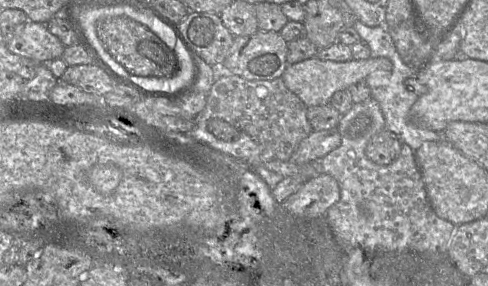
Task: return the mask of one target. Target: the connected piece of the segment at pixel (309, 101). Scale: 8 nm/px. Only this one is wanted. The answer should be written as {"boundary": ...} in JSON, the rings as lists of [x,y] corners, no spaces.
{"boundary":[[[317,56],[310,59],[288,65],[281,78],[286,87],[297,95],[306,107],[314,107],[328,104],[337,91],[347,90],[351,85],[365,80],[366,77],[377,70],[391,70],[392,62],[385,57],[377,57],[366,60],[335,62],[321,60]]]}

